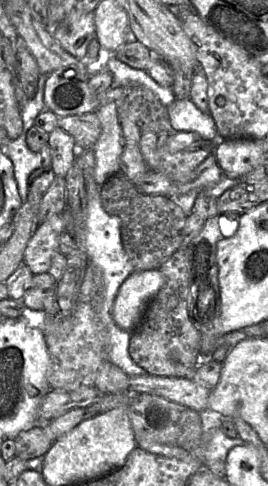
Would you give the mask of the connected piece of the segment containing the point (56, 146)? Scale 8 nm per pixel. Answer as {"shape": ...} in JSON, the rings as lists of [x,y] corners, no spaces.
{"shape":[[[61,127],[55,128],[48,136],[51,152],[51,169],[58,177],[65,178],[76,159],[77,147],[73,137]]]}

